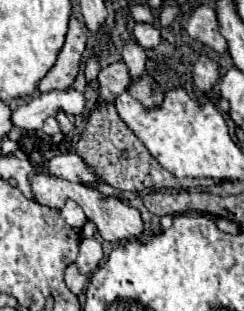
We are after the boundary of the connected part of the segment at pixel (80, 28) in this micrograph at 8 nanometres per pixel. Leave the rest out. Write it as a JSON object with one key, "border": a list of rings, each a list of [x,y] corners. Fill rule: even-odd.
{"border":[[[76,16],[70,18],[70,28],[66,34],[66,44],[60,50],[60,56],[52,70],[40,80],[38,90],[50,92],[50,90],[68,90],[74,84],[74,78],[80,70],[80,60],[86,48],[88,30],[84,22],[80,22]]]}

